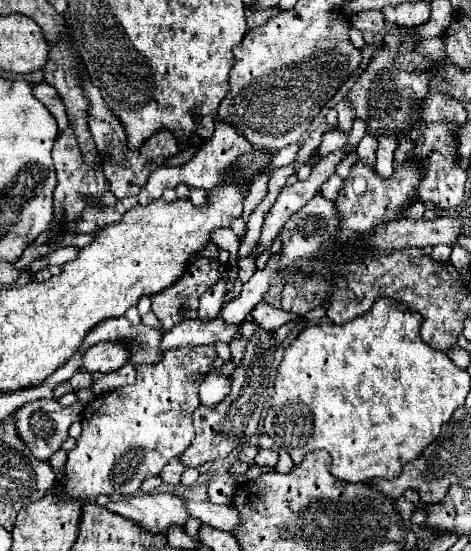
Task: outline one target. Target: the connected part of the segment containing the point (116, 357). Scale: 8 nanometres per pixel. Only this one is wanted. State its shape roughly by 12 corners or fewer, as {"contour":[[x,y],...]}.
{"contour":[[103,342],[85,352],[81,368],[113,372],[127,362],[123,344]]}

